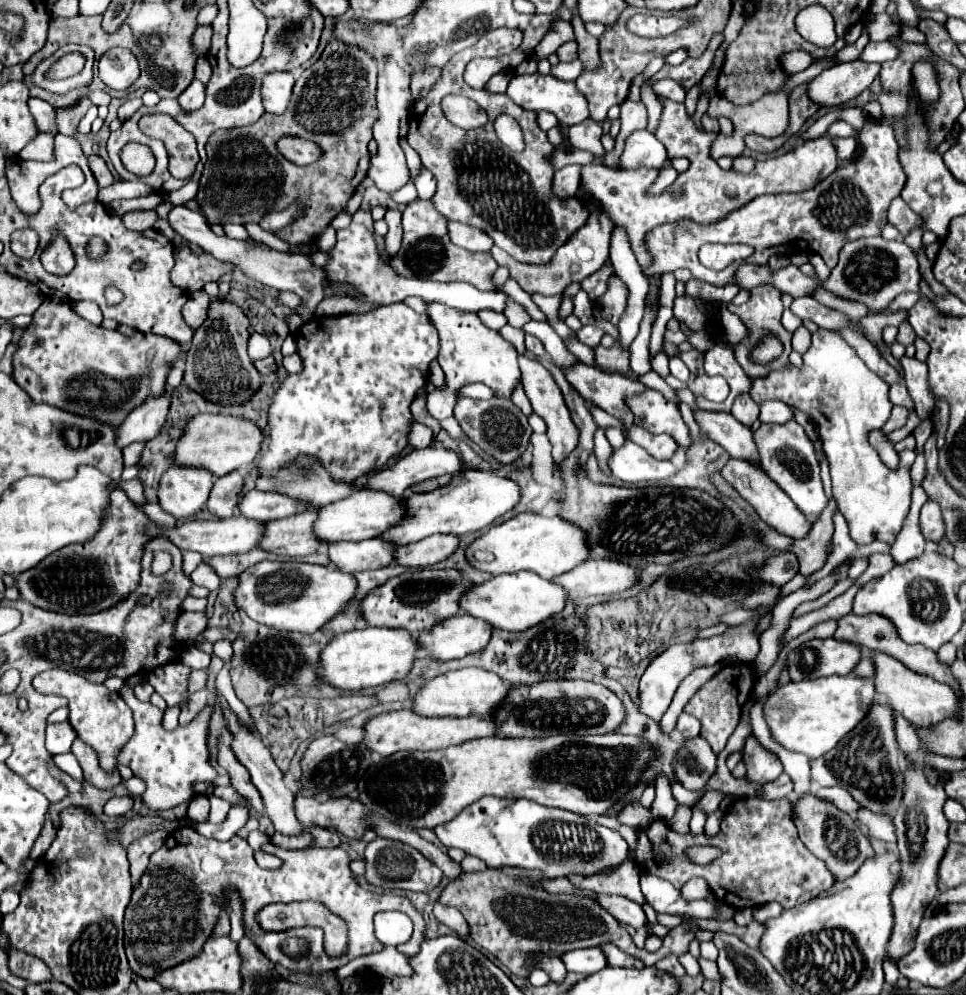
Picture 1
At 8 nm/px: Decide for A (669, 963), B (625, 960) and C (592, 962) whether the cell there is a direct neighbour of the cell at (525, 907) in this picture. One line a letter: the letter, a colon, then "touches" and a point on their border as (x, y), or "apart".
A: touches (666, 956)
B: touches (623, 951)
C: touches (577, 948)

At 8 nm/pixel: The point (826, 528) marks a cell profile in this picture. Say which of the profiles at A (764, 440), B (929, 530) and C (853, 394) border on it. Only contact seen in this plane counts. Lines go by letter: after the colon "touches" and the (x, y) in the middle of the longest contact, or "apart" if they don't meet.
A: touches (825, 508)
B: apart
C: touches (836, 503)

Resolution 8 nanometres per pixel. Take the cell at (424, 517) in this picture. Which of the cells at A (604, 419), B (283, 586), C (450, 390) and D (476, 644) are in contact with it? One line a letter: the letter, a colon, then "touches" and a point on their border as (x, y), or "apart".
A: apart
B: apart
C: apart
D: apart

